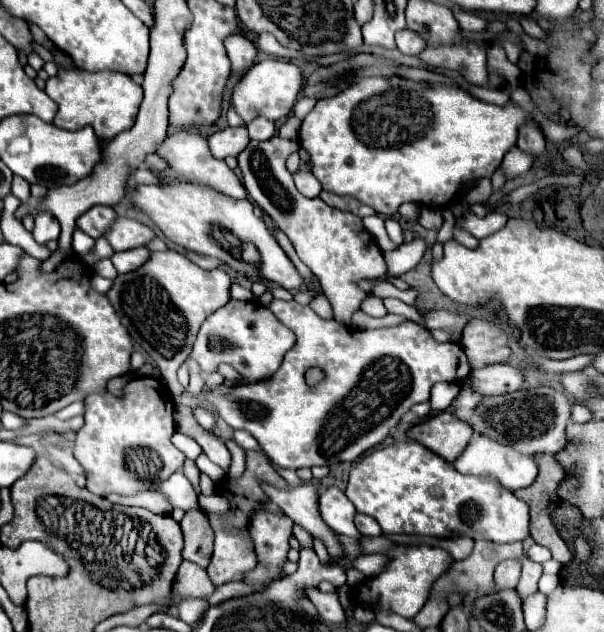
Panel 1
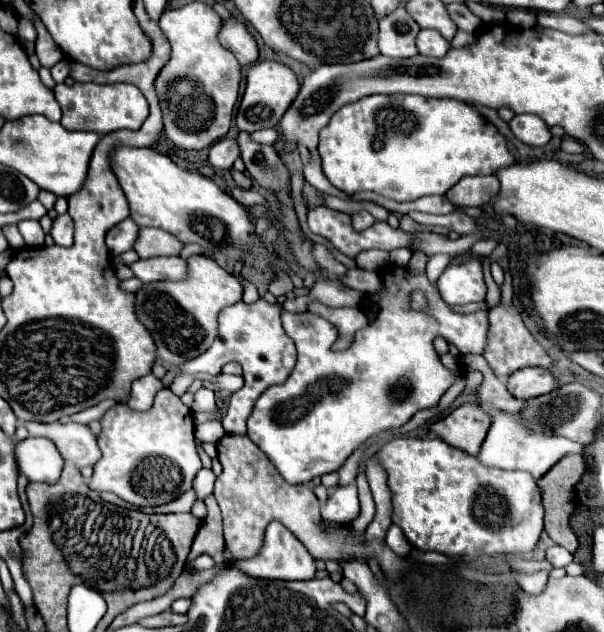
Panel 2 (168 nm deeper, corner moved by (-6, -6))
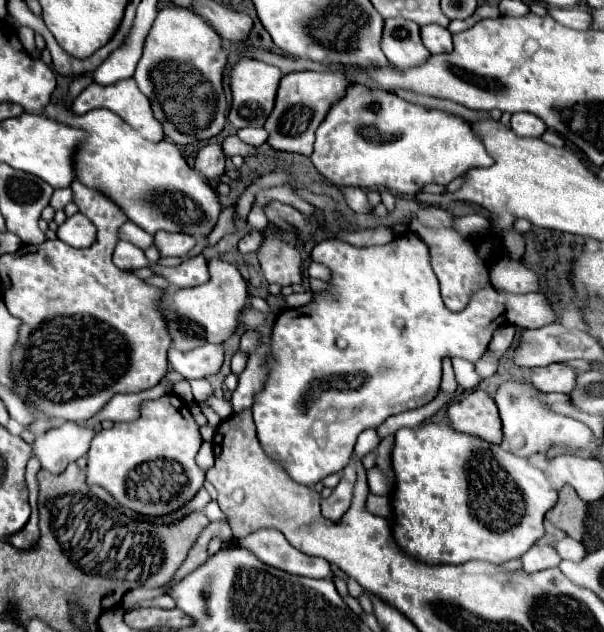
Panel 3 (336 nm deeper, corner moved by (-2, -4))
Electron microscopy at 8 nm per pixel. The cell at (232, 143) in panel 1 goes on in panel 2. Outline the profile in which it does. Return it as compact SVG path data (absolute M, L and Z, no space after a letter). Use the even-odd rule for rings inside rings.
M221 138L209 150L209 164L213 168L233 168L233 162L239 158L239 146L235 140Z

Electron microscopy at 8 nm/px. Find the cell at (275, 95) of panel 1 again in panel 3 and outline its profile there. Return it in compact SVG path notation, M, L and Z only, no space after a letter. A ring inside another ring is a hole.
M241 60L233 66L231 70L231 92L233 92L233 102L229 110L229 122L235 128L245 128L245 126L263 126L267 116L271 114L271 108L275 104L275 92L279 88L279 80L283 74L279 68L271 64L263 64L261 60Z

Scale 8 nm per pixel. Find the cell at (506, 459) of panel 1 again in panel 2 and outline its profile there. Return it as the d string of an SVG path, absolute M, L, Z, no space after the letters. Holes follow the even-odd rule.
M497 410L493 416L491 430L483 442L483 450L479 452L479 460L485 466L495 466L495 468L505 468L505 470L527 470L535 474L535 478L541 478L555 462L559 462L567 454L583 454L583 450L585 450L583 444L573 442L565 436L529 432L525 430L525 424L521 422L519 414Z

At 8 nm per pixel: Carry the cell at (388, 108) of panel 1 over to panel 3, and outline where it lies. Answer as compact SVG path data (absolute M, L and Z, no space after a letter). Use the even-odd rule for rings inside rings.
M351 86L343 100L331 106L329 114L321 122L315 134L315 148L311 154L315 168L337 186L359 188L387 188L391 194L415 196L427 184L447 186L453 178L469 172L471 168L491 166L493 158L487 154L483 140L473 132L471 124L461 116L427 110L425 106L401 100L399 96L383 90L371 90L367 86Z

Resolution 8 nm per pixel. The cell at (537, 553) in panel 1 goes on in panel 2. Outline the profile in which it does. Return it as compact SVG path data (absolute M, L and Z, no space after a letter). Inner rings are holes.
M555 544L555 546L551 546L551 548L547 550L547 560L549 560L553 566L567 566L567 564L573 562L573 554L571 554L567 548Z

